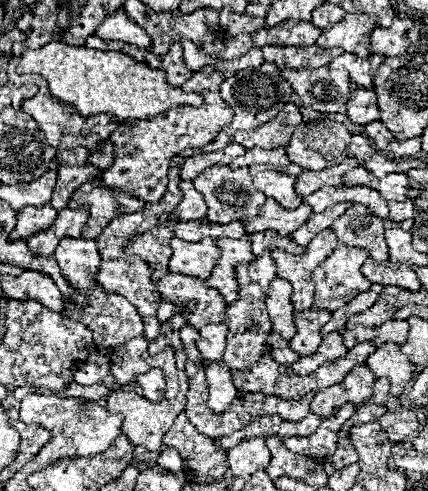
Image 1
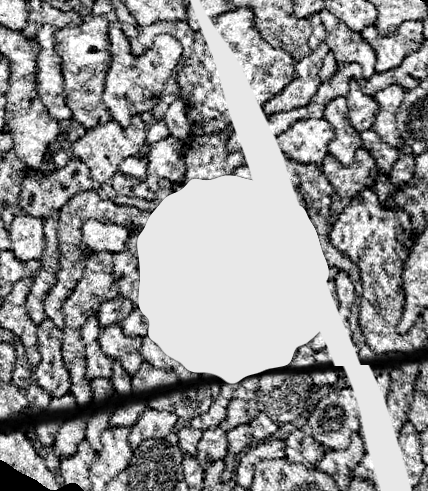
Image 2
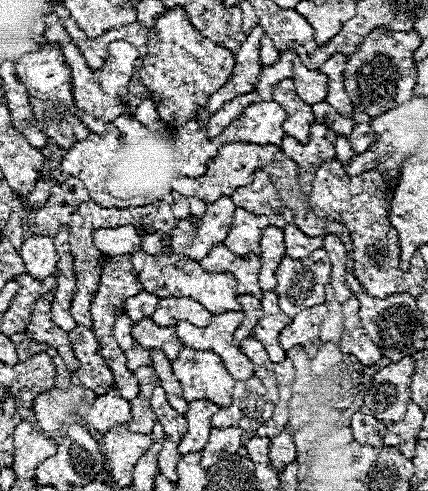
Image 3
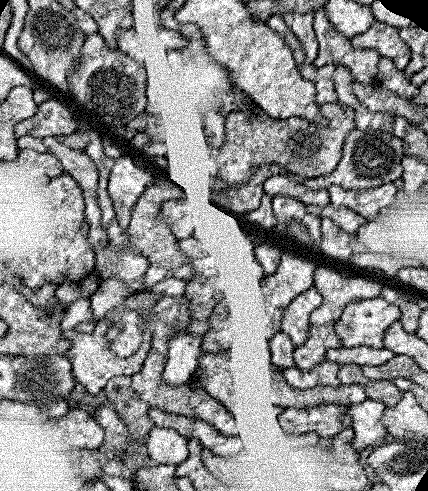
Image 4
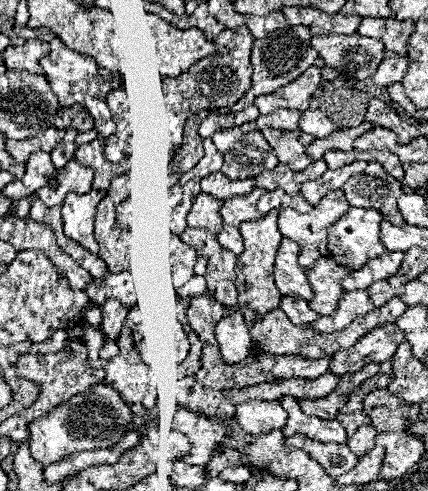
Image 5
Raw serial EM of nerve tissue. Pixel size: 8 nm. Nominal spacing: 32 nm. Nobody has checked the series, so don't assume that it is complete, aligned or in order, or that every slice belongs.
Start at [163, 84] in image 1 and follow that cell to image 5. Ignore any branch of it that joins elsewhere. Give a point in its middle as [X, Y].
[114, 42]

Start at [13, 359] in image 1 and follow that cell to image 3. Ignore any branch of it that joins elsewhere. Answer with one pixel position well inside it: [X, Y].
[181, 69]

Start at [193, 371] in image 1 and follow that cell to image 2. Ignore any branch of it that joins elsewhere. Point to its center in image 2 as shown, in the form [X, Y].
[73, 255]

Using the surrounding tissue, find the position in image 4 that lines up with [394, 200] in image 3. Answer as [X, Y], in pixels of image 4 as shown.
[264, 107]

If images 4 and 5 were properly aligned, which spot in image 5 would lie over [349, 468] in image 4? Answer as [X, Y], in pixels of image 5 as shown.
[420, 378]

